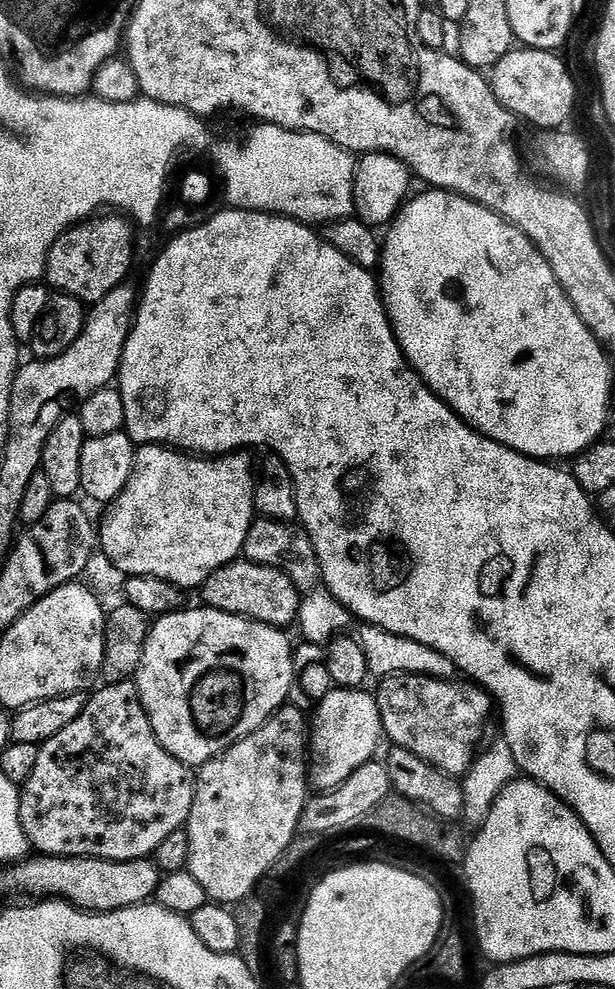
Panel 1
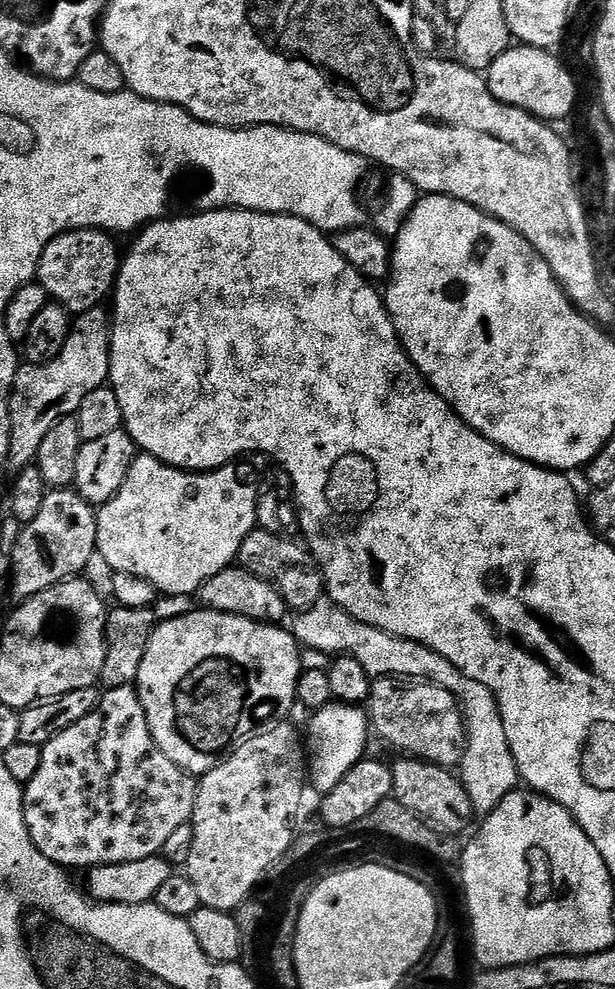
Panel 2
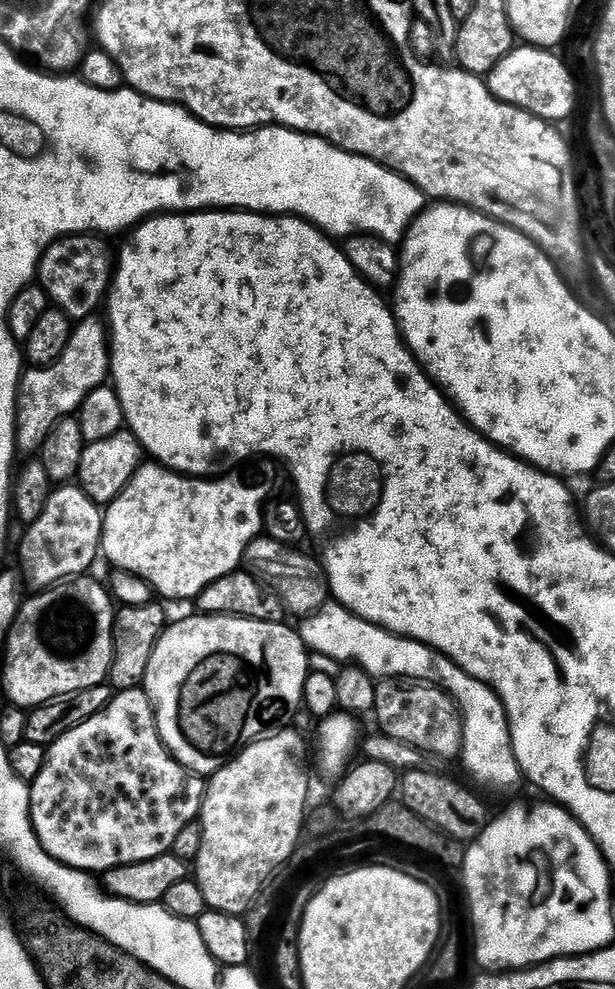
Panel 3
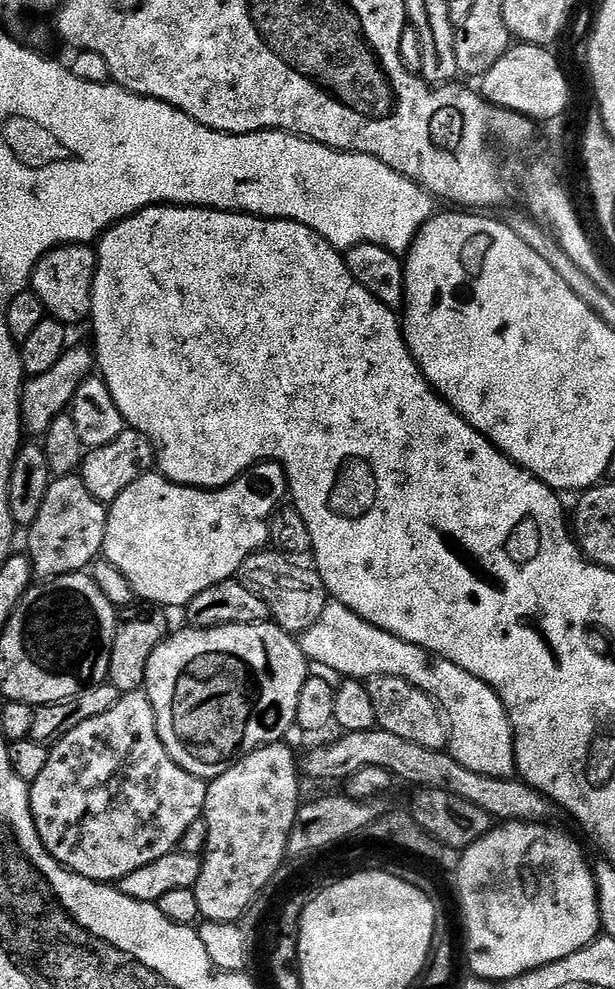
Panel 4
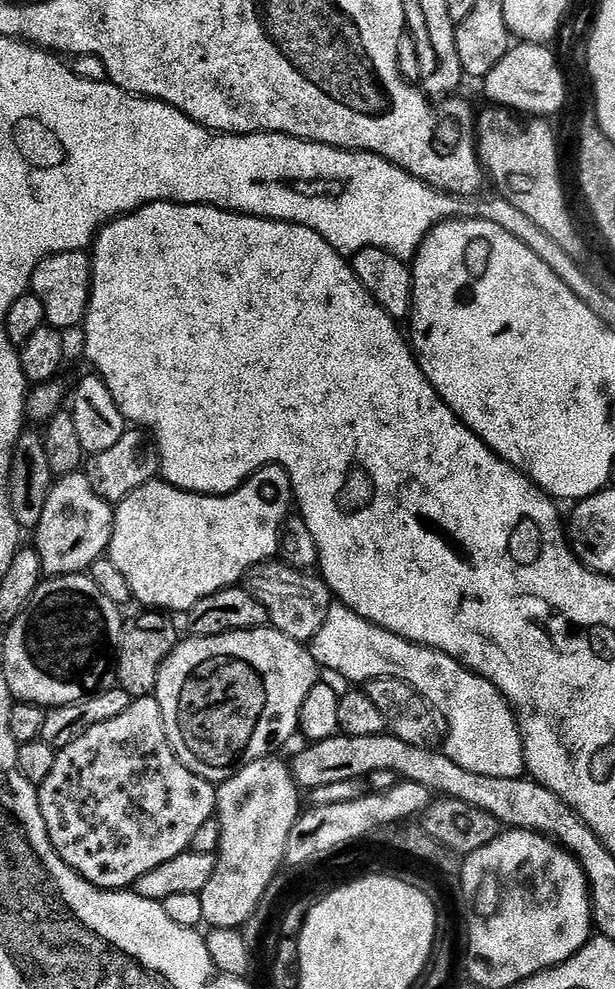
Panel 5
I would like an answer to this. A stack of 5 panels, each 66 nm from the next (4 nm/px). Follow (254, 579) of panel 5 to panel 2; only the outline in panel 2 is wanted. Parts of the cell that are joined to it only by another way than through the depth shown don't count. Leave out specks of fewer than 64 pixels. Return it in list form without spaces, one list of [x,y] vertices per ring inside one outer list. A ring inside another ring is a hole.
[[[254,530],[242,542],[239,563],[243,567],[259,574],[262,579],[270,580],[276,585],[276,589],[284,595],[285,605],[289,609],[303,610],[311,608],[321,599],[325,591],[324,573],[316,562],[315,556],[307,547],[295,544],[292,540],[286,540],[283,535]]]

